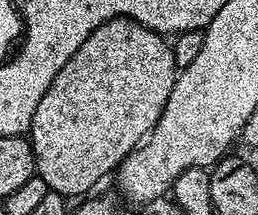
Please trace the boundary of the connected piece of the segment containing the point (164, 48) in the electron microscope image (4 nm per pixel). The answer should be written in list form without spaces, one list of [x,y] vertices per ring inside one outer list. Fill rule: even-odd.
[[[113,18],[85,39],[34,110],[29,138],[36,174],[64,197],[88,194],[155,127],[179,68],[166,36],[135,19]]]

